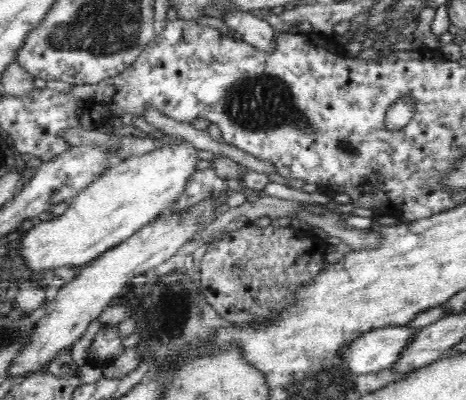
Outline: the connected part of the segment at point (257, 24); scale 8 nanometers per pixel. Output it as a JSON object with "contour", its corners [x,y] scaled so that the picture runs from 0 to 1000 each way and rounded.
{"contour":[[[494,28],[476,40],[481,65],[511,78],[524,95],[521,103],[545,113],[562,128],[586,128],[597,83],[588,83],[588,70],[575,58],[536,30],[515,28],[502,33]]]}

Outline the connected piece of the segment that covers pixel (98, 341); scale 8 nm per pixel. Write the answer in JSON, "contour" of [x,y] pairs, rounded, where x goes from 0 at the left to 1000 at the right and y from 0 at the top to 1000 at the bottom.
{"contour":[[[251,815],[219,818],[202,843],[189,880],[189,908],[219,920],[221,910],[232,910],[240,898],[255,893],[268,873],[266,843],[253,838]]]}

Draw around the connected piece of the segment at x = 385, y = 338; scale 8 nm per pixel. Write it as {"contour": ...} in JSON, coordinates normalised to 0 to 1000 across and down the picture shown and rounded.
{"contour":[[[863,813],[809,820],[775,835],[732,870],[734,905],[764,938],[835,923],[856,898],[858,883],[873,868],[878,850],[891,838],[893,828],[891,820]]]}

